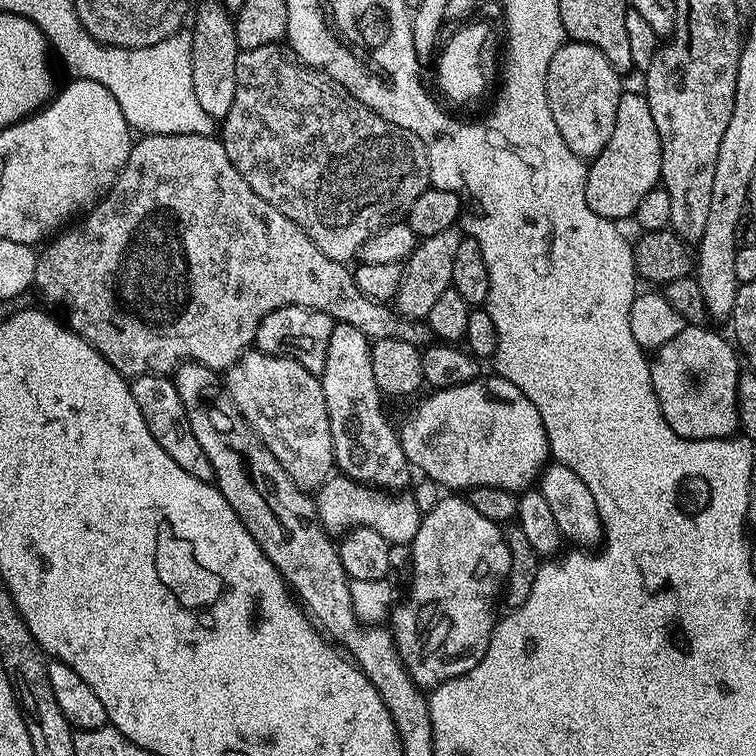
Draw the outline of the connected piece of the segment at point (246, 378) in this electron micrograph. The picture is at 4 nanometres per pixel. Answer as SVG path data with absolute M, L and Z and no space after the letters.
M259 350L241 351L226 375L226 395L256 439L278 458L282 470L286 470L297 488L319 489L333 475L336 463L332 417L320 376L291 355Z

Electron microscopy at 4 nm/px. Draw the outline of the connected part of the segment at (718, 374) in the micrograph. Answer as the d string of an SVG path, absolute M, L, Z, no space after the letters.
M686 326L663 344L658 349L660 357L651 361L652 388L660 400L662 414L682 438L718 440L737 431L736 387L742 364L737 349L725 340L708 326Z

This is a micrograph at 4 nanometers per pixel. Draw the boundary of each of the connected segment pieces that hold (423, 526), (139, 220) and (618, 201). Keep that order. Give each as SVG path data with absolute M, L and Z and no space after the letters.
M444 494L432 510L421 515L418 534L411 542L410 551L412 581L408 584L404 601L391 609L390 640L409 681L417 689L431 690L450 678L458 678L474 670L474 666L482 662L490 646L497 615L496 600L498 604L498 597L508 579L510 550L505 529L478 514L471 499L460 494Z
M148 134L142 139L145 140L140 141L139 139L133 143L130 158L126 158L126 166L118 174L112 188L101 199L100 203L75 226L61 231L47 245L49 248L35 257L37 262L35 287L37 289L42 288L48 299L53 300L56 304L61 304L68 311L68 317L66 317L68 327L73 332L77 332L83 340L93 344L108 359L110 366L114 366L114 370L118 370L125 378L144 376L148 372L172 374L182 362L205 364L207 368L217 370L227 369L237 359L241 349L255 341L256 331L262 317L275 308L284 308L287 304L298 304L303 308L317 308L318 311L332 317L333 321L350 324L362 330L373 341L398 338L402 342L410 342L417 346L428 346L433 343L434 337L427 319L413 318L397 310L391 303L375 300L366 295L356 284L356 277L348 268L347 263L322 254L322 250L318 250L318 246L314 246L312 239L294 222L290 222L290 218L286 218L286 214L274 210L274 206L270 206L270 202L258 198L258 194L254 194L254 190L250 190L246 178L242 178L242 174L238 174L238 170L234 170L234 162L230 162L230 158L226 158L224 144L215 135L170 134L169 136L154 136Z
M621 91L610 142L606 142L606 146L597 156L591 157L588 164L586 202L594 214L617 222L624 222L627 216L628 219L635 217L638 202L642 202L642 198L661 183L662 146L658 126L654 126L654 114L650 114L647 95L637 92Z

